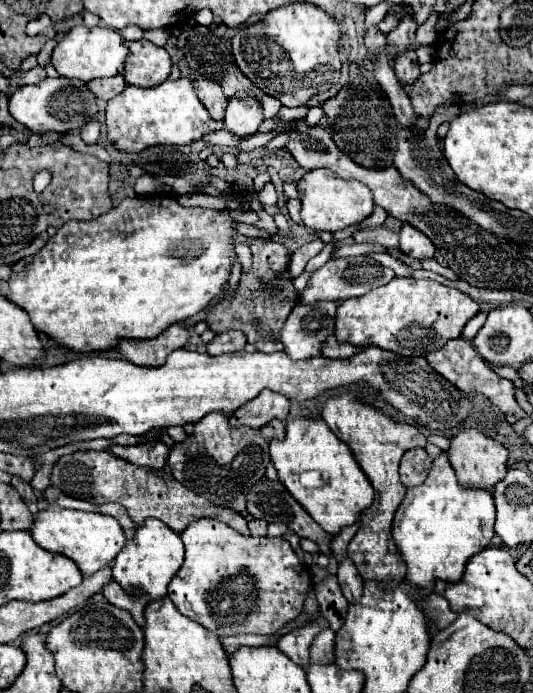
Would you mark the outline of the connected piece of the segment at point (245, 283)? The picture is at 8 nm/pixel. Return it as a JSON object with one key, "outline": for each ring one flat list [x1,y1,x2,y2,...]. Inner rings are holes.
{"outline":[[253,239,249,247,253,251,253,269,249,273,241,275,241,283,233,297,223,297,209,311,207,323,217,333,223,333,229,329,243,331,247,341,253,343,263,353,283,351,283,345,279,343,279,331,281,331,287,315,291,313,291,309,297,303,297,291,293,289,293,283,287,275,289,251,281,243,265,241,265,239],[237,317,247,319,247,325,237,325]]}

